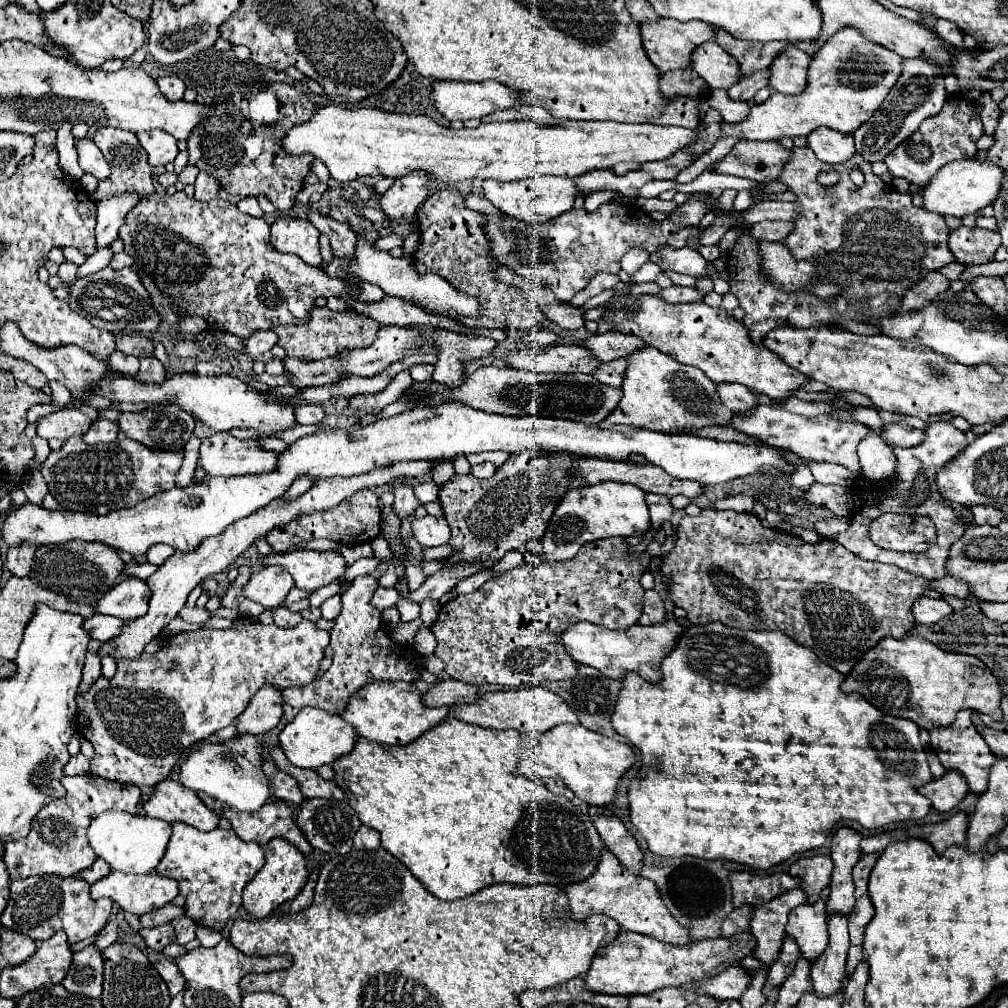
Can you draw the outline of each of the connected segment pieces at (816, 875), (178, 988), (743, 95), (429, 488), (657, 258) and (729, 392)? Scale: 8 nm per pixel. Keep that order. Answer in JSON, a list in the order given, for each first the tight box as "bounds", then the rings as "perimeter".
[{"bounds":[788,856,832,904],"perimeter":[[[814,856],[814,858],[800,858],[788,870],[790,876],[802,878],[802,890],[808,896],[808,902],[814,904],[820,896],[820,890],[830,884],[832,876],[832,860],[828,856]]]},{"bounds":[154,960,186,996],"perimeter":[[[160,960],[154,966],[160,972],[160,976],[164,978],[166,986],[170,990],[170,996],[176,996],[186,988],[186,978],[182,976],[182,972],[178,970],[178,966],[172,960]]]},{"bounds":[728,72,766,100],"perimeter":[[[756,72],[756,76],[748,76],[740,82],[734,84],[734,88],[728,90],[728,96],[734,98],[734,100],[752,100],[752,96],[756,94],[756,90],[764,88],[766,86],[766,72]]]},{"bounds":[414,482,440,504],"perimeter":[[[424,482],[424,484],[416,484],[416,486],[414,486],[414,494],[418,494],[420,504],[438,500],[438,490],[440,490],[440,488],[438,488],[434,482]]]},{"bounds":[650,244,706,276],"perimeter":[[[668,244],[660,246],[654,254],[650,254],[650,262],[656,262],[664,272],[672,270],[678,274],[690,274],[690,276],[704,276],[706,274],[706,260],[702,254],[694,248],[672,248]]]},{"bounds":[716,384,756,412],"perimeter":[[[716,384],[716,390],[722,404],[732,412],[750,412],[756,406],[754,394],[742,384]]]}]

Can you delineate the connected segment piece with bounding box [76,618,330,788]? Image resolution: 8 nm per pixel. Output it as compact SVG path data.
M244 618L236 620L228 630L198 628L196 632L180 632L170 636L154 654L142 652L140 658L120 658L112 678L100 676L88 692L76 696L80 734L90 740L96 750L90 772L136 786L156 786L160 780L168 778L186 748L238 718L264 684L276 684L282 690L310 684L328 642L330 632L318 628L316 622L310 620L302 620L294 628L280 628L276 624L264 626L258 620Z

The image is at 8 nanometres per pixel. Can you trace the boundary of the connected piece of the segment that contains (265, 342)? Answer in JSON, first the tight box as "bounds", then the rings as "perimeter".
{"bounds":[242,330,276,358],"perimeter":[[[260,330],[260,332],[252,332],[248,338],[242,340],[242,350],[246,356],[258,358],[266,352],[270,352],[270,348],[276,344],[276,336],[272,330]]]}

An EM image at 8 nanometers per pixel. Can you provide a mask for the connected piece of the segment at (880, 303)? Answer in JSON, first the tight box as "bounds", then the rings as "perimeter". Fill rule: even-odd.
{"bounds":[728,148,954,344],"perimeter":[[[792,148],[792,156],[786,162],[786,166],[782,168],[778,182],[784,182],[788,186],[788,190],[794,192],[796,204],[800,208],[798,218],[792,220],[794,230],[786,236],[784,244],[790,248],[790,254],[796,260],[816,260],[816,272],[818,272],[816,278],[822,282],[836,284],[838,288],[842,288],[842,294],[838,294],[836,298],[830,298],[830,300],[820,300],[808,288],[802,288],[802,290],[798,288],[794,292],[780,290],[774,282],[770,282],[770,276],[762,268],[760,244],[750,232],[752,224],[742,222],[742,232],[740,232],[732,252],[728,254],[728,274],[730,274],[730,292],[740,300],[740,308],[744,308],[744,312],[746,312],[744,326],[754,344],[760,344],[762,338],[766,336],[766,332],[770,328],[778,328],[778,326],[796,326],[796,328],[812,328],[818,324],[830,326],[836,322],[836,316],[844,316],[854,322],[868,322],[872,316],[878,318],[878,316],[896,312],[896,310],[900,310],[902,292],[906,292],[906,288],[910,288],[910,284],[914,284],[914,280],[920,280],[928,272],[954,262],[954,256],[950,256],[950,250],[946,248],[946,236],[948,236],[950,228],[946,226],[944,218],[934,212],[922,212],[922,208],[916,208],[912,204],[910,194],[902,194],[896,188],[884,184],[882,178],[870,170],[870,162],[866,162],[858,152],[844,164],[830,166],[830,164],[822,164],[810,148]],[[854,166],[858,166],[866,176],[866,184],[862,188],[854,186],[852,180],[848,178],[848,172]],[[830,170],[838,172],[840,182],[834,186],[822,186],[818,182],[818,176],[822,172],[830,172]]]}

